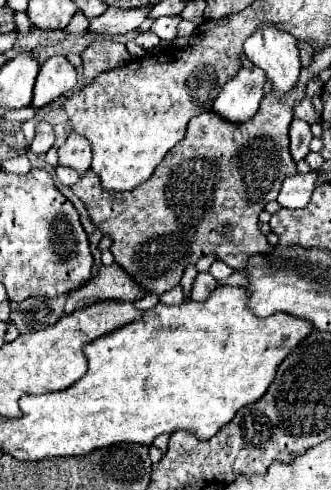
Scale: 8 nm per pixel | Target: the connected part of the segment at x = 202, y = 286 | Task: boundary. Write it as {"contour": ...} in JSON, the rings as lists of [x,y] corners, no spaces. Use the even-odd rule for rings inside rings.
{"contour":[[[199,272],[193,286],[191,286],[189,298],[197,300],[197,302],[203,302],[215,288],[217,288],[217,280],[209,272]]]}

